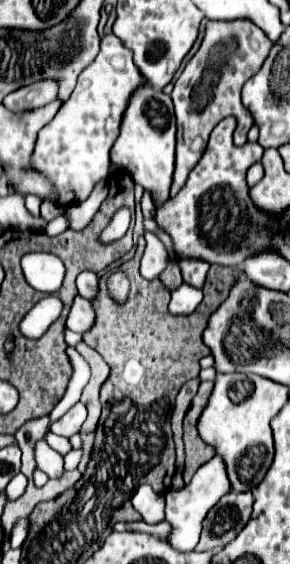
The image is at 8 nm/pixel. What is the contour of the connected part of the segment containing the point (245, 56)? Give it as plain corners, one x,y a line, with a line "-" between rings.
229,20
229,22
207,22
205,38
197,54
183,68
181,76
175,80
173,98
175,118
177,118
177,164
173,174
171,196
175,196
187,182
189,172
201,160
205,152
209,130
213,130
219,120
227,116
237,118
237,146
247,142
247,132
253,126
253,116
241,104
243,84
257,74
269,56
271,42
259,26
249,20

